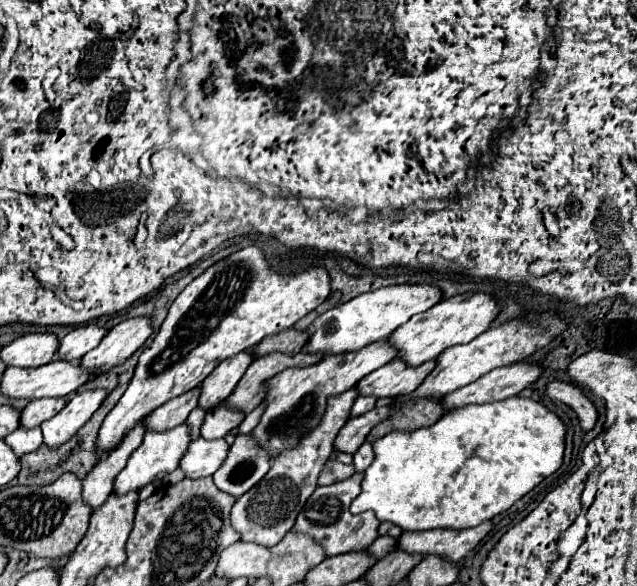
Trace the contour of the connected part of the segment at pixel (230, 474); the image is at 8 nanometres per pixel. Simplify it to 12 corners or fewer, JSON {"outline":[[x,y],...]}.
{"outline":[[250,434],[236,436],[214,474],[238,498],[270,470],[270,458]]}

